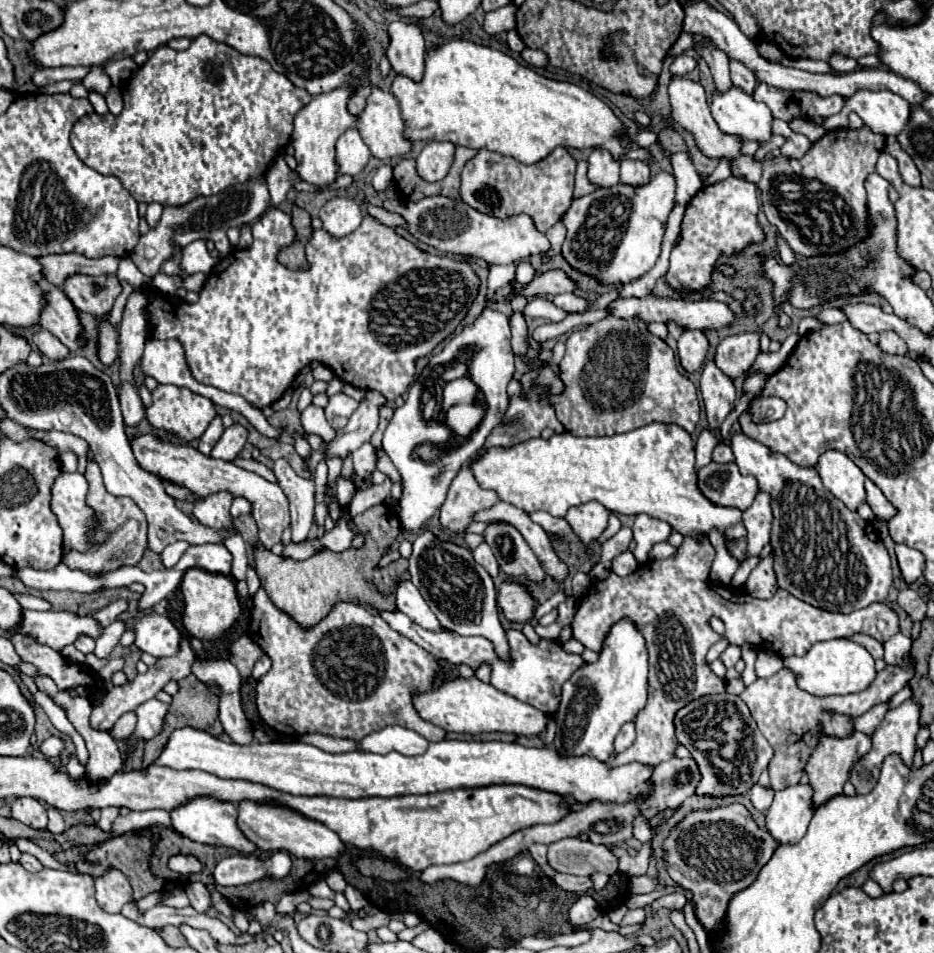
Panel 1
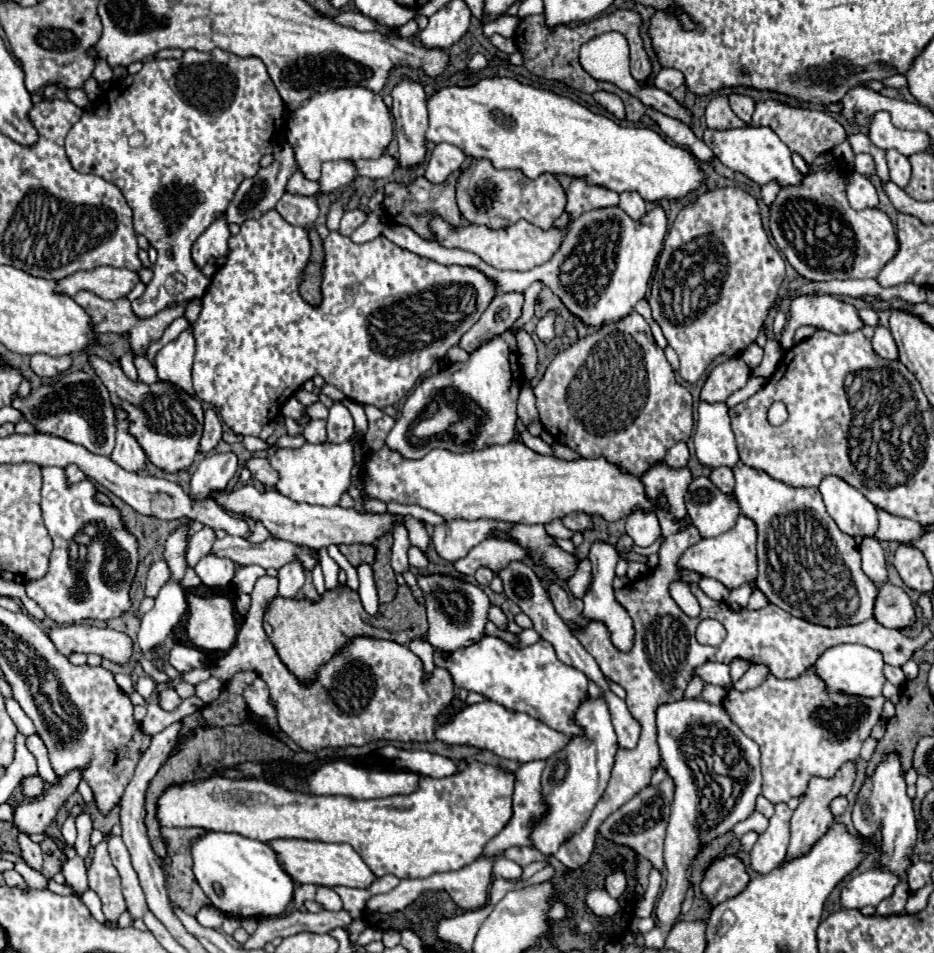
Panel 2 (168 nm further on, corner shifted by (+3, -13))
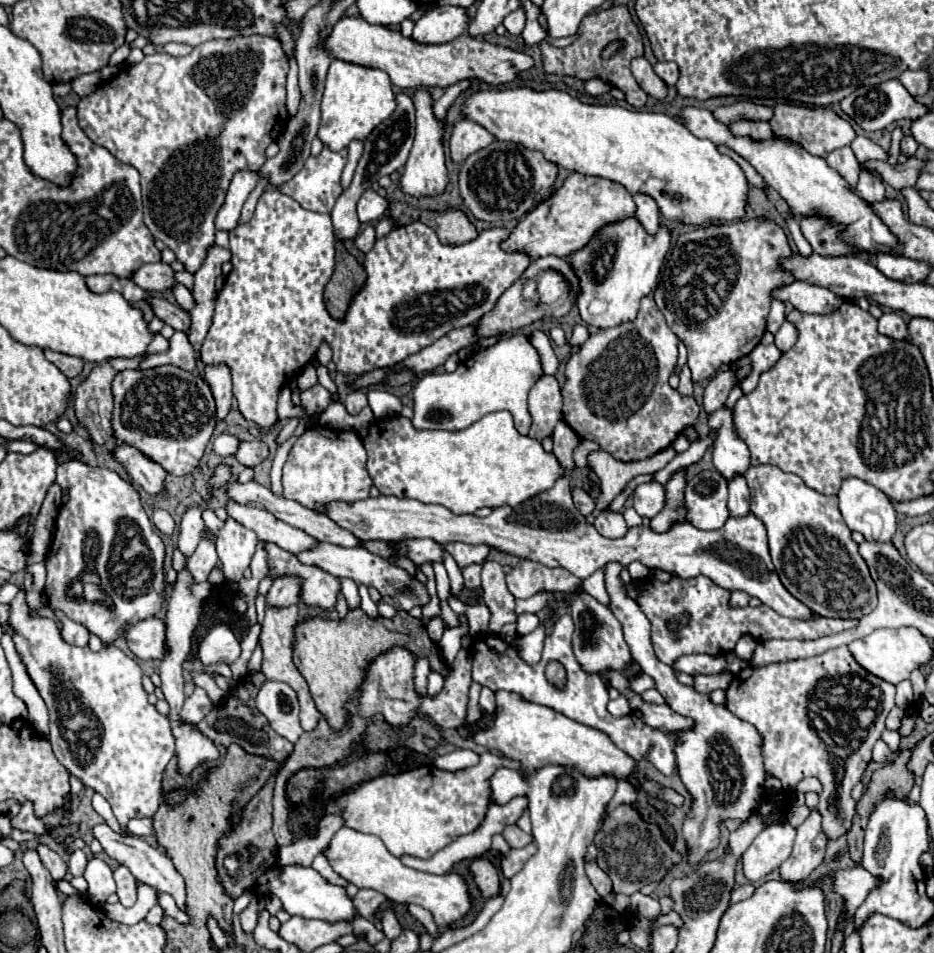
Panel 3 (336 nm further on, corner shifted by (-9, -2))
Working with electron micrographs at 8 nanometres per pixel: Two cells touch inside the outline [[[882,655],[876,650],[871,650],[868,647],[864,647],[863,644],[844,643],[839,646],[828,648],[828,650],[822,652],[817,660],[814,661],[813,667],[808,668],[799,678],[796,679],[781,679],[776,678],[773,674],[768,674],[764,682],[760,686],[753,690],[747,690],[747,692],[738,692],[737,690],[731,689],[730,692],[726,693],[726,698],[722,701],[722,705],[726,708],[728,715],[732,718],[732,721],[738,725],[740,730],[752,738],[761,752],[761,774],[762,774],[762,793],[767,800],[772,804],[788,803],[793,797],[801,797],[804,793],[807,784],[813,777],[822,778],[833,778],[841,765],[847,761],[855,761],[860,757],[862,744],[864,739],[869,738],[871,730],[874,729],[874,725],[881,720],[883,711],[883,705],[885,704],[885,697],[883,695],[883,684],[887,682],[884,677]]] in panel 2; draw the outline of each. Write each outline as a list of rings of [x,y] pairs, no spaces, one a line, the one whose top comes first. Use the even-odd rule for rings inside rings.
[[[844,643],[822,652],[814,661],[813,672],[825,684],[825,692],[872,698],[883,695],[883,684],[887,682],[884,666],[880,652],[864,647],[863,644]]]
[[[811,667],[796,679],[781,679],[768,674],[764,682],[753,690],[738,692],[731,689],[721,704],[740,730],[758,744],[763,778],[761,795],[772,804],[778,804],[788,803],[793,797],[801,797],[811,778],[833,778],[841,765],[857,760],[864,739],[870,737],[874,725],[881,720],[885,697],[866,698],[825,692],[825,684],[817,679]]]

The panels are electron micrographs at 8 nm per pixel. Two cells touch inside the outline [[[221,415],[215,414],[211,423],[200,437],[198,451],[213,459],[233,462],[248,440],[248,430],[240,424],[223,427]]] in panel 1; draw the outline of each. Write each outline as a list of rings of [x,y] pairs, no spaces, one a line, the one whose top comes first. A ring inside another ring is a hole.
[[[215,414],[214,419],[211,420],[211,423],[209,423],[209,426],[207,427],[207,430],[204,431],[203,436],[200,437],[198,451],[207,456],[210,456],[215,443],[219,441],[219,438],[221,438],[221,435],[223,435],[226,429],[223,427],[223,423],[221,423],[221,418],[221,415]]]
[[[240,424],[226,428],[210,453],[213,459],[233,462],[248,440],[248,430]]]

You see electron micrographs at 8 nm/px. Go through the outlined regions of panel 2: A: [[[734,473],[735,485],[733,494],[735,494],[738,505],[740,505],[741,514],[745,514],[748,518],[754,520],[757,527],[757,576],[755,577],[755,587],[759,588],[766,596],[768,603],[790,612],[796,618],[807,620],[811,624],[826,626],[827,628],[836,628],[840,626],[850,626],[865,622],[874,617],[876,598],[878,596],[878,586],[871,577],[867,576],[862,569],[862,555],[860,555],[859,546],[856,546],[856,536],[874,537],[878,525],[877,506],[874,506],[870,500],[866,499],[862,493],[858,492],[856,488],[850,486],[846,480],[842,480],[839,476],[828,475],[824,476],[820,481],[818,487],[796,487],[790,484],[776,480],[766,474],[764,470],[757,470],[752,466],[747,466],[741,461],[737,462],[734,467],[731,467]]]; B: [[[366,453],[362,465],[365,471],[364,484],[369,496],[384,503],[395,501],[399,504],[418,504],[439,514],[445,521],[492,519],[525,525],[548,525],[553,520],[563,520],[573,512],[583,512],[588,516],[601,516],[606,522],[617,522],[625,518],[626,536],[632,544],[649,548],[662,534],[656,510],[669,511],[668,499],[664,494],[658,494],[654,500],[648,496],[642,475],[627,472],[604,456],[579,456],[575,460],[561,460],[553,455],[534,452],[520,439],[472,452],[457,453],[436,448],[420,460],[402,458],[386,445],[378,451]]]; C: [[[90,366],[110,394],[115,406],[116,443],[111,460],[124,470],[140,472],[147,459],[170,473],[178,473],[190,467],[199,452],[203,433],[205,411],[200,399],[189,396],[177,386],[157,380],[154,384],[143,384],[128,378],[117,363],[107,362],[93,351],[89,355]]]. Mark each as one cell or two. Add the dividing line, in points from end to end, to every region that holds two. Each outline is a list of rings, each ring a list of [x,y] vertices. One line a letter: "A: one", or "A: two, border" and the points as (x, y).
A: two, border (818, 487), (827, 513), (844, 532), (854, 537)
B: two, border (655, 513), (636, 510), (625, 518)
C: two, border (115, 407), (119, 405), (128, 414), (130, 421), (129, 431), (138, 441), (147, 458)

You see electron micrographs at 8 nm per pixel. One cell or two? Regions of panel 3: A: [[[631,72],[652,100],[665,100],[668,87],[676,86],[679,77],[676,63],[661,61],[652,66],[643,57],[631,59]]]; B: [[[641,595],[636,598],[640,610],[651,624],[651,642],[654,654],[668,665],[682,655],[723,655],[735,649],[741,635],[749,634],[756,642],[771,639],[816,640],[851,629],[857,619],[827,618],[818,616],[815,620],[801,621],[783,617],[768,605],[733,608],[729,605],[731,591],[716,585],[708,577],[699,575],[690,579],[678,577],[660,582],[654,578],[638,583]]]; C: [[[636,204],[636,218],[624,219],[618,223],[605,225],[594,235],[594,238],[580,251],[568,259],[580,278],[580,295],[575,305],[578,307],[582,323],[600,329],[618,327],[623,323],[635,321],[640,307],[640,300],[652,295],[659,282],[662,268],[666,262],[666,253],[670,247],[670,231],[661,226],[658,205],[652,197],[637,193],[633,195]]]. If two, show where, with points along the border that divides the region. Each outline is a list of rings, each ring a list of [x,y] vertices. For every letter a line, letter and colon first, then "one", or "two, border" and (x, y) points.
A: two, border (653, 66), (653, 71), (667, 88)
B: one
C: two, border (634, 218), (650, 235), (655, 235), (660, 225)

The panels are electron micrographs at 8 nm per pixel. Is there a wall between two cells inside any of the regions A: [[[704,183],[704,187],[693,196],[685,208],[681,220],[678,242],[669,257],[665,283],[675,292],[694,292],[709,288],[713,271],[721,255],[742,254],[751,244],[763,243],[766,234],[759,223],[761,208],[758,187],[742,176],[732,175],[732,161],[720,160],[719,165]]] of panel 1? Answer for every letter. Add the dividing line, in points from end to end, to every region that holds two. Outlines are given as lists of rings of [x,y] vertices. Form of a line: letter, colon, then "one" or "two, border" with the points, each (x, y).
A: two, border (731, 175), (722, 180), (704, 185)

